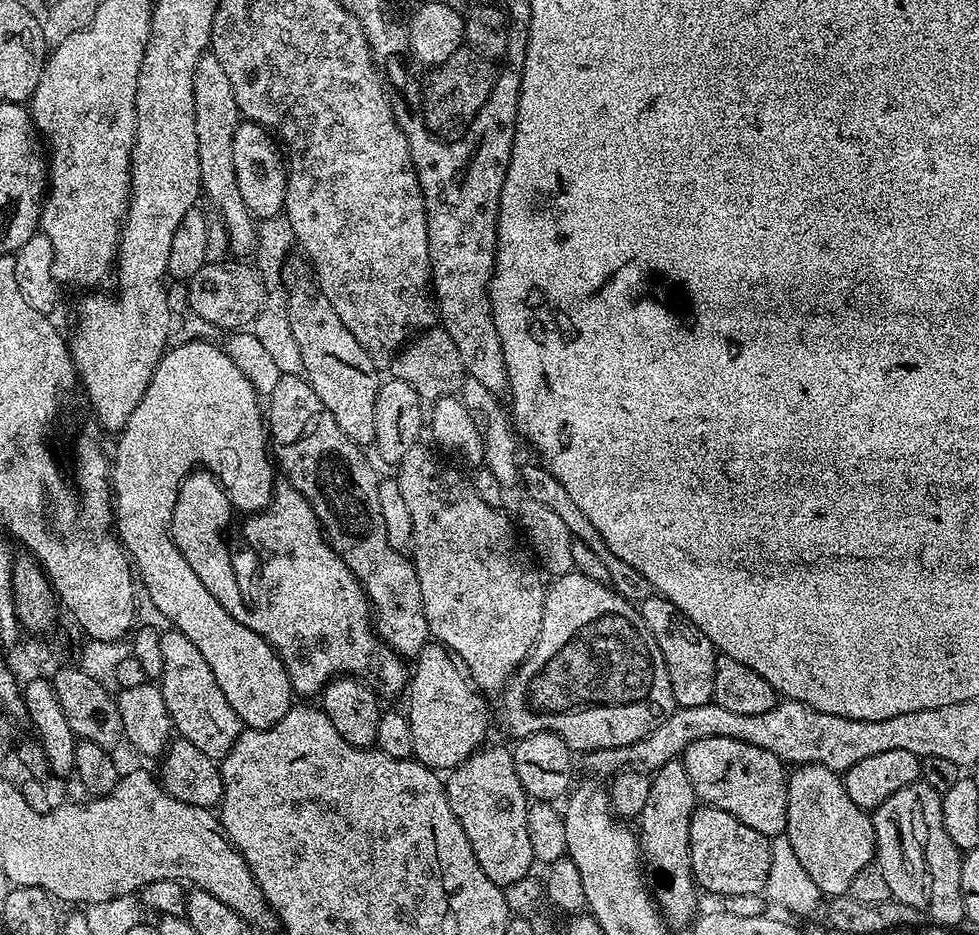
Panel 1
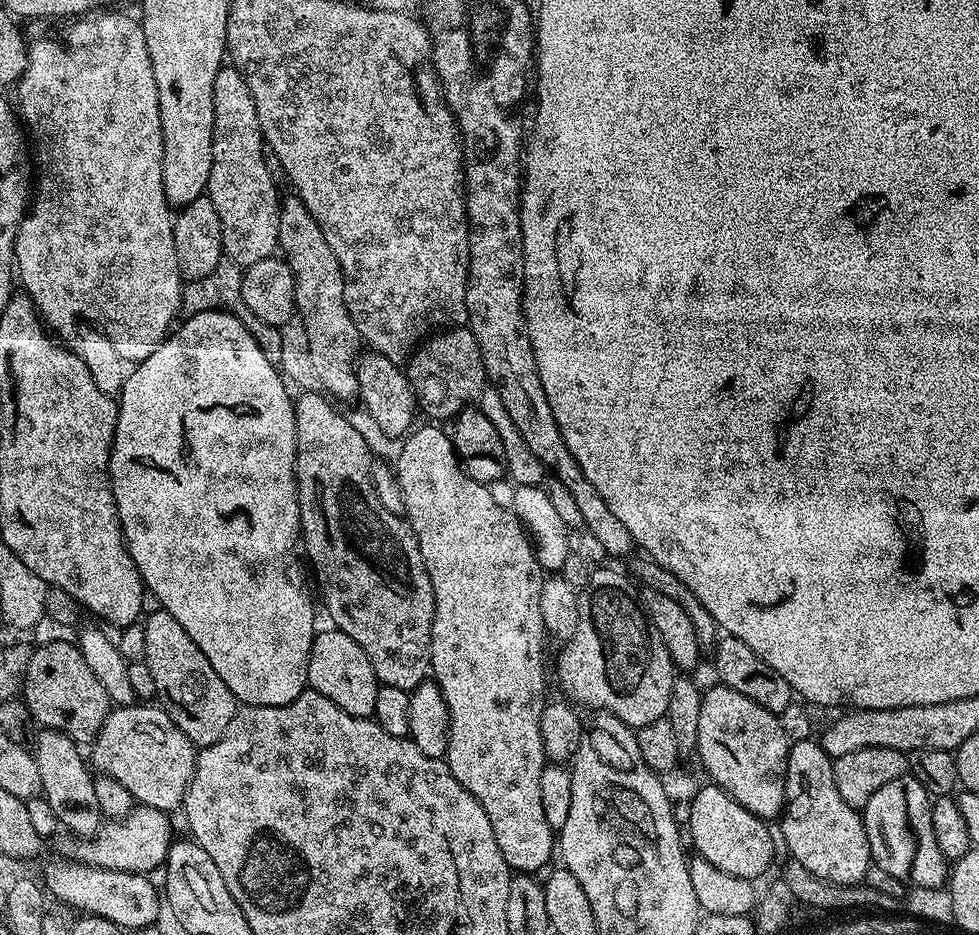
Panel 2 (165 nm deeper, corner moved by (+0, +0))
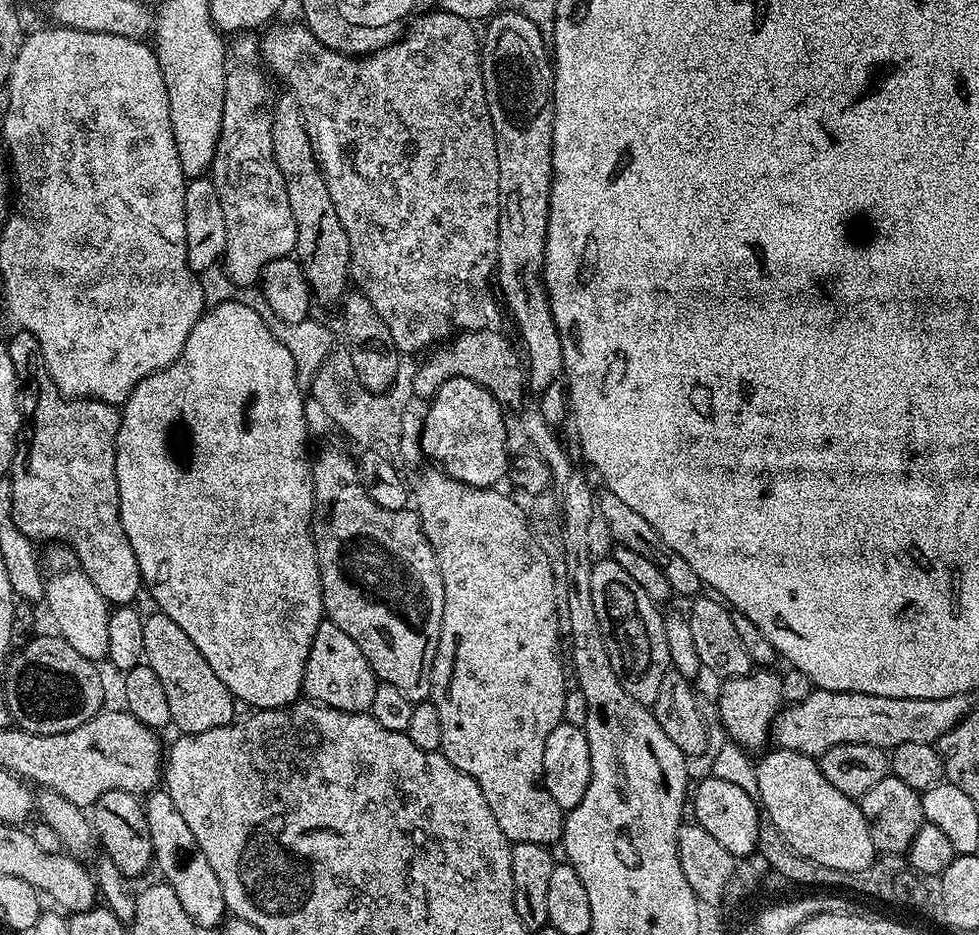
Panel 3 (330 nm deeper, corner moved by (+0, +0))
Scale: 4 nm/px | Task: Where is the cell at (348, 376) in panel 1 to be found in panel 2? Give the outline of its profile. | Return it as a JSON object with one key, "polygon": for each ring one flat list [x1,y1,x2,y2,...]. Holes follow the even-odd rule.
{"polygon":[[294,194,285,195,280,201,278,238,279,251,296,279,296,310,306,326,319,387,337,401,355,401,360,395,356,361,362,355,362,341,358,326,344,305,344,272,338,266,338,258,334,258,334,250,330,250,330,242,326,242,326,234,322,234,322,226]]}

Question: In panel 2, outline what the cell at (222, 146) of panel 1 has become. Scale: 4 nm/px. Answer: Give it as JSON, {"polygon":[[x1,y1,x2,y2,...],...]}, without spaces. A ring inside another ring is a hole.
{"polygon":[[220,68,218,78,214,78,214,146,206,194,214,202,214,210,218,210,222,222,224,256,242,269,273,255,280,243,278,222,282,196,276,193,267,159,258,110,246,78,242,78,237,68]]}

